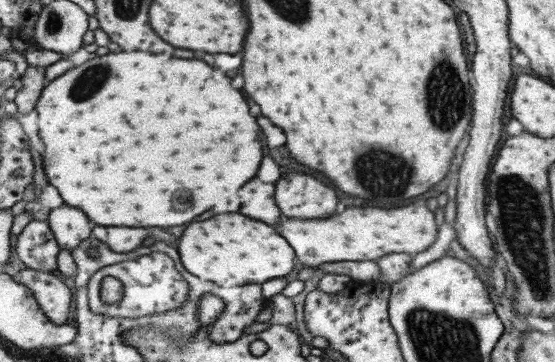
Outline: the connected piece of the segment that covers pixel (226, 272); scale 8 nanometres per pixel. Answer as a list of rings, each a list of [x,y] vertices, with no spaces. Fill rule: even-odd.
[[[223,213],[207,221],[193,221],[179,245],[179,253],[183,255],[183,263],[187,271],[193,275],[199,275],[203,281],[203,291],[207,295],[217,295],[225,299],[227,287],[221,287],[213,281],[227,281],[231,277],[239,279],[239,285],[249,285],[249,283],[265,283],[275,277],[289,275],[296,266],[298,257],[291,248],[289,241],[283,239],[275,227],[249,219],[241,213]]]

